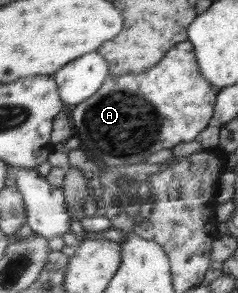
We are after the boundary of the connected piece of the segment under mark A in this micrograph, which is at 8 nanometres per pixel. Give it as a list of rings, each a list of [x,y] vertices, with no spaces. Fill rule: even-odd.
[[[188,40],[176,45],[156,69],[128,77],[110,79],[109,76],[102,87],[84,101],[84,105],[74,107],[72,121],[80,139],[80,149],[108,168],[139,164],[156,151],[194,141],[215,115],[214,101],[220,91],[199,73],[195,48]]]

